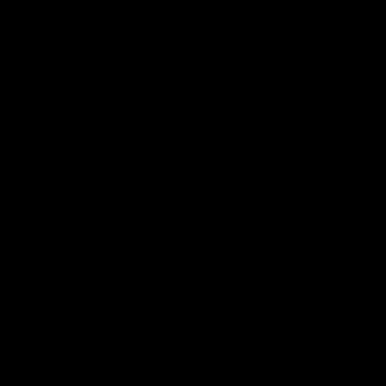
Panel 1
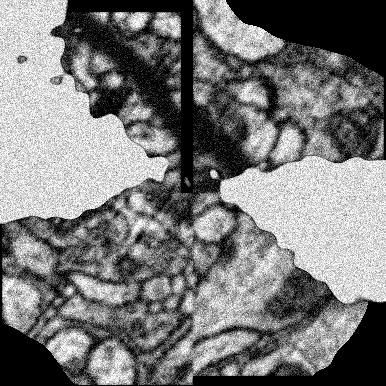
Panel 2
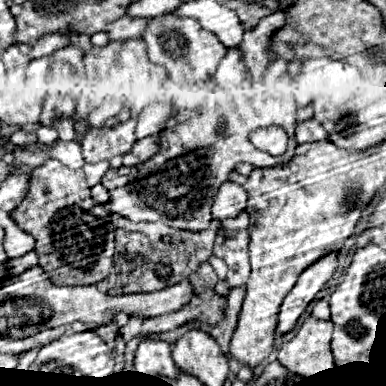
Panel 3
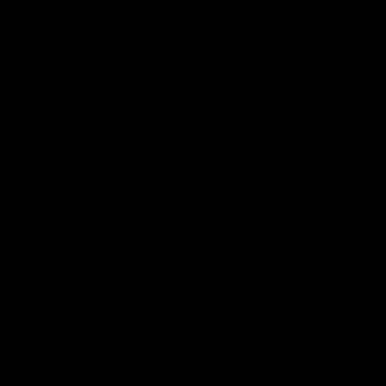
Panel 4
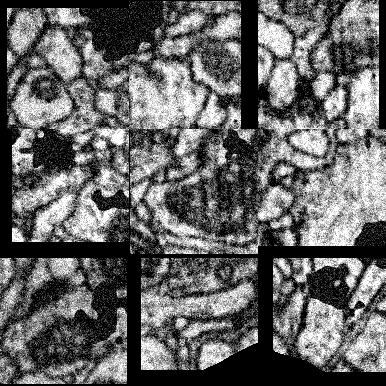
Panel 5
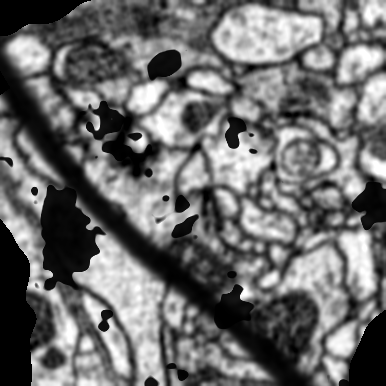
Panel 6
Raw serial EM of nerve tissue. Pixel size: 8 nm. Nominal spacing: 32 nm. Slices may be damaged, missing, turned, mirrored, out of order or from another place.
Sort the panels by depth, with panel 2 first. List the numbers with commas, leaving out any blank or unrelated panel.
2, 6, 3, 5

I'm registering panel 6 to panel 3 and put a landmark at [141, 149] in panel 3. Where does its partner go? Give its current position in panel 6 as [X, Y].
[233, 232]

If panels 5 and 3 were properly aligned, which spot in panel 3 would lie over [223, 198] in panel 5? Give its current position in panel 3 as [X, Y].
[179, 184]

